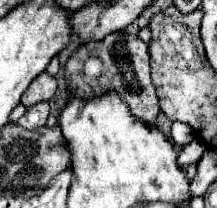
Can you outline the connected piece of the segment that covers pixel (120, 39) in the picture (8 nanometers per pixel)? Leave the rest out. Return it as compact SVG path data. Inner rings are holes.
M115 31L101 41L93 41L93 43L79 47L67 61L65 81L67 81L69 95L81 97L81 99L93 99L105 91L117 91L119 97L123 99L123 103L129 107L129 111L145 125L155 125L157 117L161 113L159 99L155 95L155 87L149 79L149 47L137 35L129 35L125 31ZM127 37L129 37L129 43L127 43ZM89 57L95 57L103 63L103 69L95 81L87 81L83 77L83 63Z

